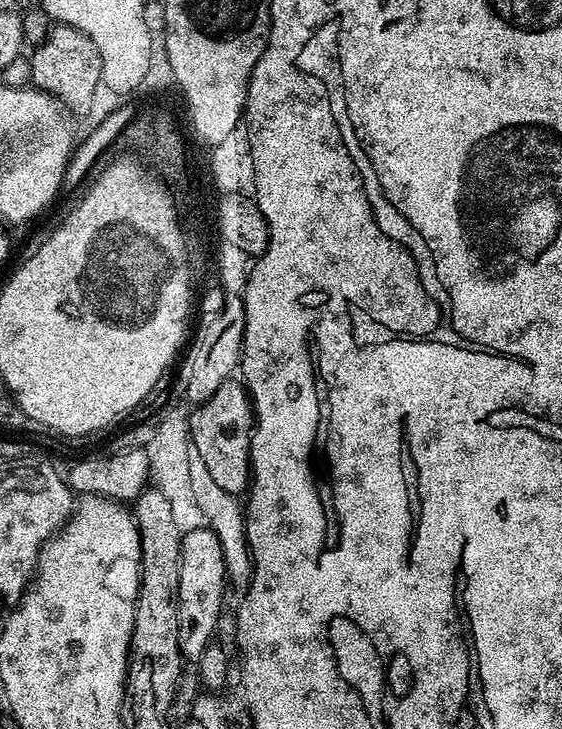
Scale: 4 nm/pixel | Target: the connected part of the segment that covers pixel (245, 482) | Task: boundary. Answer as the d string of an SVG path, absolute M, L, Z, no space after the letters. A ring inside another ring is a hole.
M229 378L214 390L205 404L193 407L187 417L193 446L198 447L210 475L222 489L240 494L250 484L250 457L254 431L254 409L250 393L239 379Z

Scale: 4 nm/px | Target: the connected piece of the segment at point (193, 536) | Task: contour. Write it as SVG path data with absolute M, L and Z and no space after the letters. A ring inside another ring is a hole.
M208 526L183 533L182 578L178 578L178 638L180 653L188 662L199 661L217 635L224 608L224 586L228 580L219 538Z

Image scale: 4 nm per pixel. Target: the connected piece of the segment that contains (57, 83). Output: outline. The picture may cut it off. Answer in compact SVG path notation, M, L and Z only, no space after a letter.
M68 24L52 26L44 44L38 45L36 53L30 56L30 63L31 83L51 92L64 103L65 109L71 109L73 113L82 111L95 98L96 87L99 89L102 84L104 67L102 54L98 54L98 46L94 46L94 42L90 42L86 34Z

